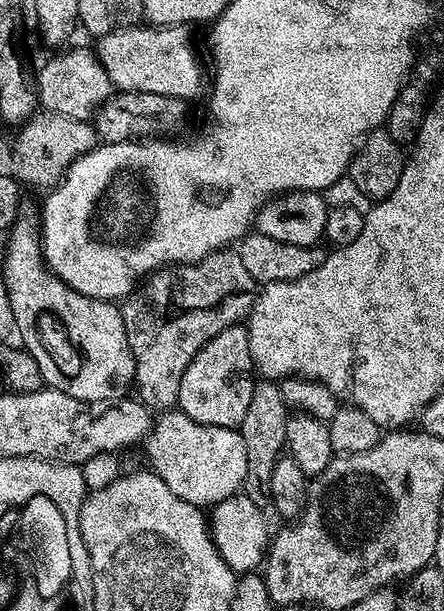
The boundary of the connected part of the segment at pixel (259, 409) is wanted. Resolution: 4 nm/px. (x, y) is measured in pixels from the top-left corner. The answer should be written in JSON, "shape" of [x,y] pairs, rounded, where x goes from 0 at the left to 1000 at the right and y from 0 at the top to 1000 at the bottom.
{"shape":[[[579,625],[563,650],[563,669],[554,669],[554,682],[536,704],[554,728],[554,781],[545,804],[588,833],[601,831],[613,820],[608,781],[615,779],[617,761],[631,753],[644,732],[644,689],[651,678],[653,669],[635,656],[628,625]]]}

